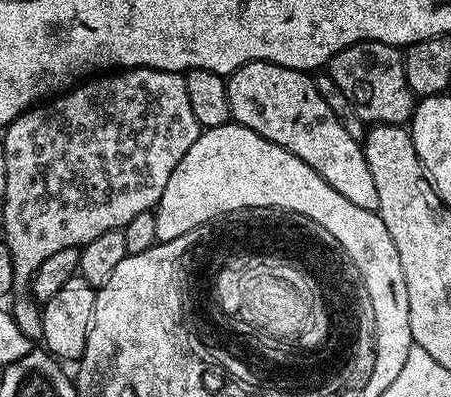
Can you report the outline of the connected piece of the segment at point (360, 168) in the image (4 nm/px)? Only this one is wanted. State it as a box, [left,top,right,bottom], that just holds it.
[227,61,377,211]

